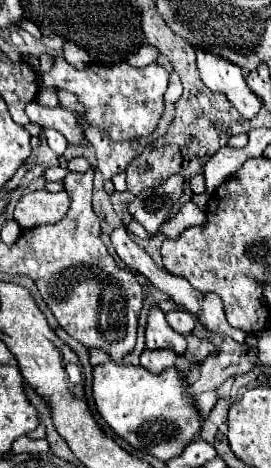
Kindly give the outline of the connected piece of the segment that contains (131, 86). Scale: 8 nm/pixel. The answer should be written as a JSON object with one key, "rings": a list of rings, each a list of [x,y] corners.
{"rings":[[[55,58],[49,72],[39,76],[41,90],[71,90],[85,108],[85,120],[91,128],[103,130],[113,140],[137,140],[153,134],[165,112],[165,90],[169,86],[169,72],[153,62],[143,68],[135,68],[125,60],[119,64],[87,64],[85,70],[77,70],[63,58]]]}

